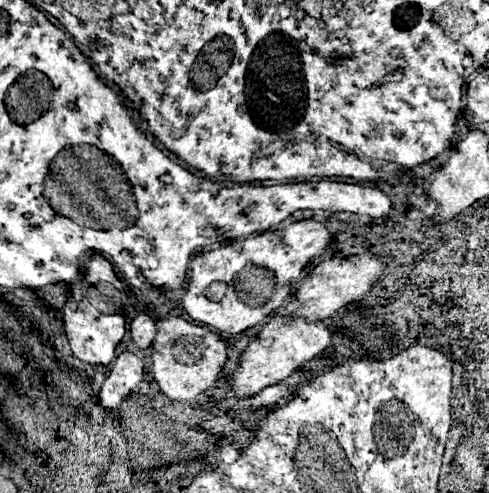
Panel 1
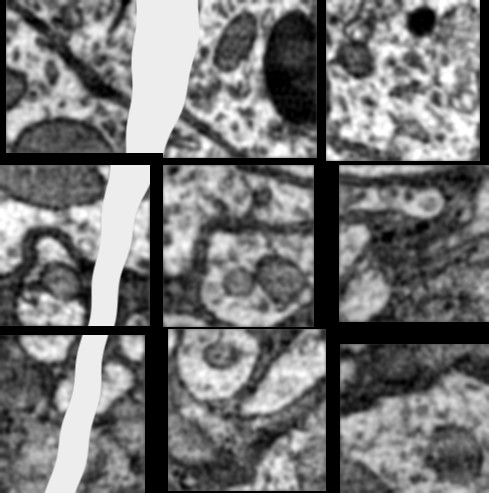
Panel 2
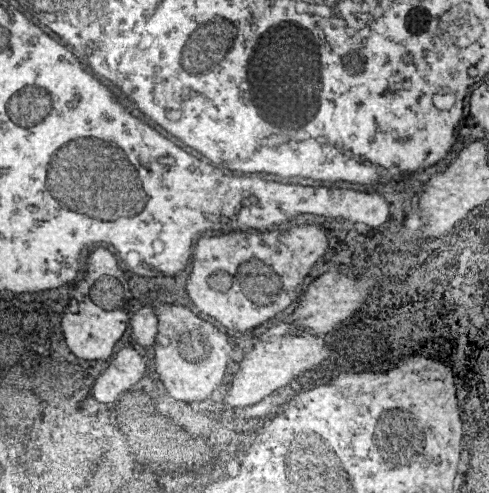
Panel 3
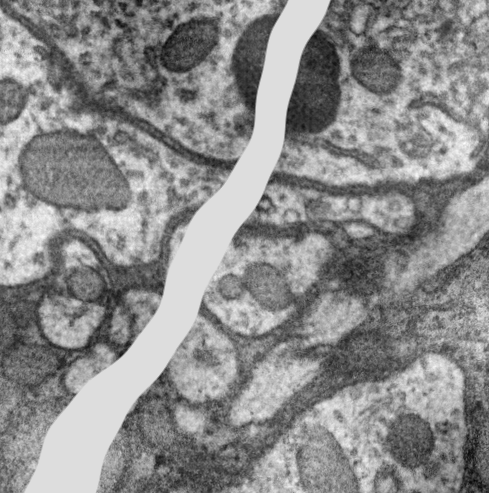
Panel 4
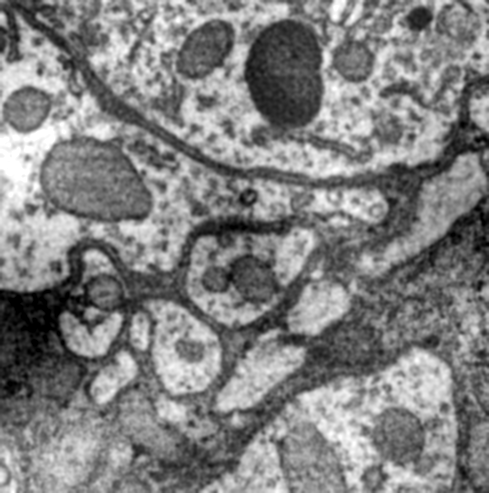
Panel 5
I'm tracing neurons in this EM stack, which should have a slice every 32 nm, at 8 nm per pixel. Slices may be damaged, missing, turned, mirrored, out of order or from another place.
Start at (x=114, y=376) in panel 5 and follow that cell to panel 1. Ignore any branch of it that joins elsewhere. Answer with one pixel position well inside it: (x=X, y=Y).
(x=129, y=372)

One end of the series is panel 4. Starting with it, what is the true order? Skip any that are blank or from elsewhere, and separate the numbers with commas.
4, 5, 2, 3, 1

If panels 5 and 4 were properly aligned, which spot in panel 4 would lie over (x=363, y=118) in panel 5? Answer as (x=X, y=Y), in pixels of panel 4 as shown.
(x=387, y=129)

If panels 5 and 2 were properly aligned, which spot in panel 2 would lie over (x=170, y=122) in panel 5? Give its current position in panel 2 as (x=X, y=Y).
(x=200, y=110)

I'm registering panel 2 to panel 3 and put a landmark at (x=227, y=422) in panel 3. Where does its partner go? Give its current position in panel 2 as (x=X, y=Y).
(x=246, y=428)

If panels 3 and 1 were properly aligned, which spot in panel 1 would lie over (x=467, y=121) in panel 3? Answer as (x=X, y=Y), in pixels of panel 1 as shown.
(x=464, y=114)

